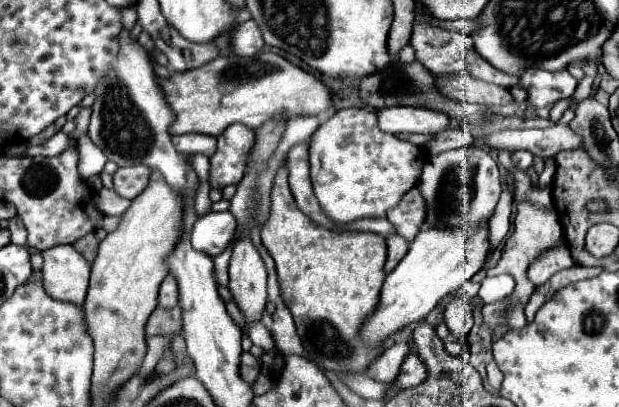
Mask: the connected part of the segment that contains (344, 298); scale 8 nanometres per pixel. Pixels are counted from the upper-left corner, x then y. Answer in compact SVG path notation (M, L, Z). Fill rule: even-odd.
M286 163L274 177L270 199L270 215L262 225L262 243L276 261L280 291L306 353L326 371L362 373L380 353L380 349L364 347L358 331L368 313L374 311L386 277L382 271L386 237L376 233L330 231L314 225L310 217L300 213L292 199Z

